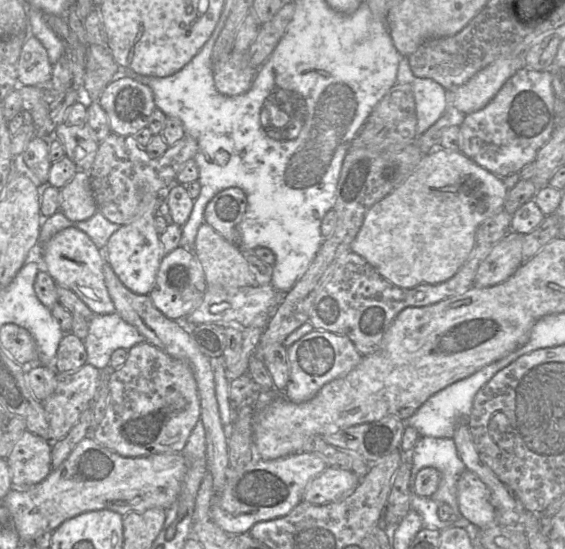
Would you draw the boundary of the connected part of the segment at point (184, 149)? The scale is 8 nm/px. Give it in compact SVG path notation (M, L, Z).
M111 132L99 144L94 163L88 172L98 210L110 222L119 225L127 224L139 217L151 200L157 200L159 197L162 197L163 201L167 200L167 191L174 183L177 183L176 177L182 165L193 159L197 150L197 141L189 135L185 135L176 144L169 146L161 157L151 158L145 148L137 143L134 136L121 136Z

